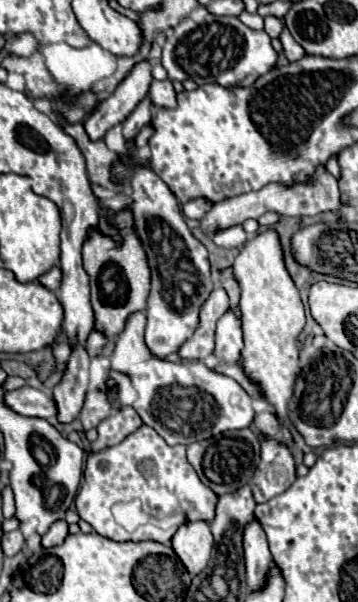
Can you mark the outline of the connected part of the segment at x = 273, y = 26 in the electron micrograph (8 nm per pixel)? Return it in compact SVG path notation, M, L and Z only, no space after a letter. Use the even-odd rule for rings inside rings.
M276 16L264 18L264 30L270 34L270 38L278 38L282 32L282 22Z

